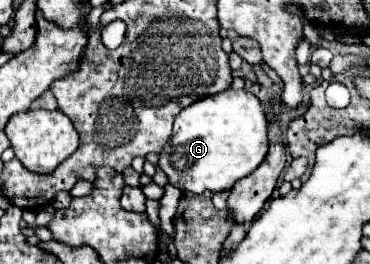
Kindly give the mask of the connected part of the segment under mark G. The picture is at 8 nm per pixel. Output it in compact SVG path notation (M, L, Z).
M229 88L201 98L177 114L171 142L163 148L159 166L167 174L167 180L179 190L189 190L193 194L205 190L229 192L237 180L249 176L251 170L265 160L269 150L267 132L267 110L259 98L245 88Z

